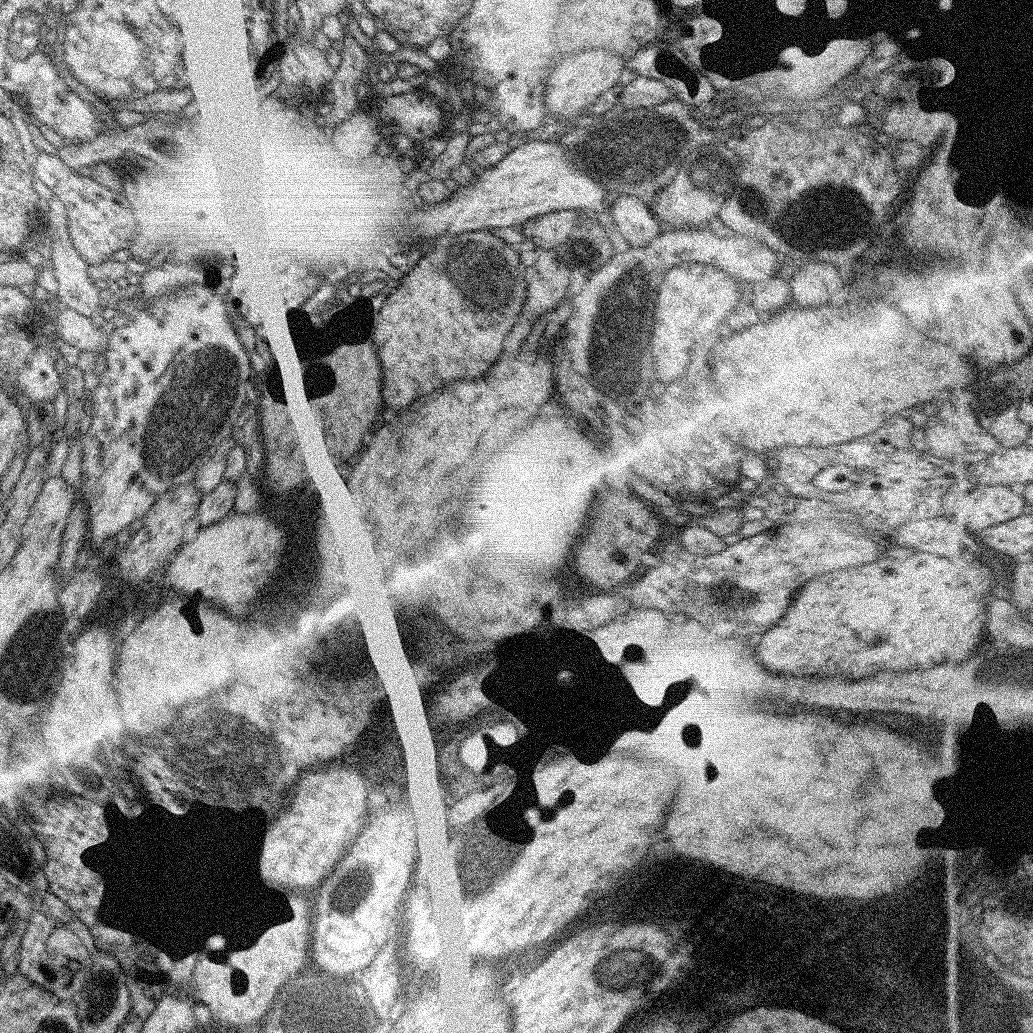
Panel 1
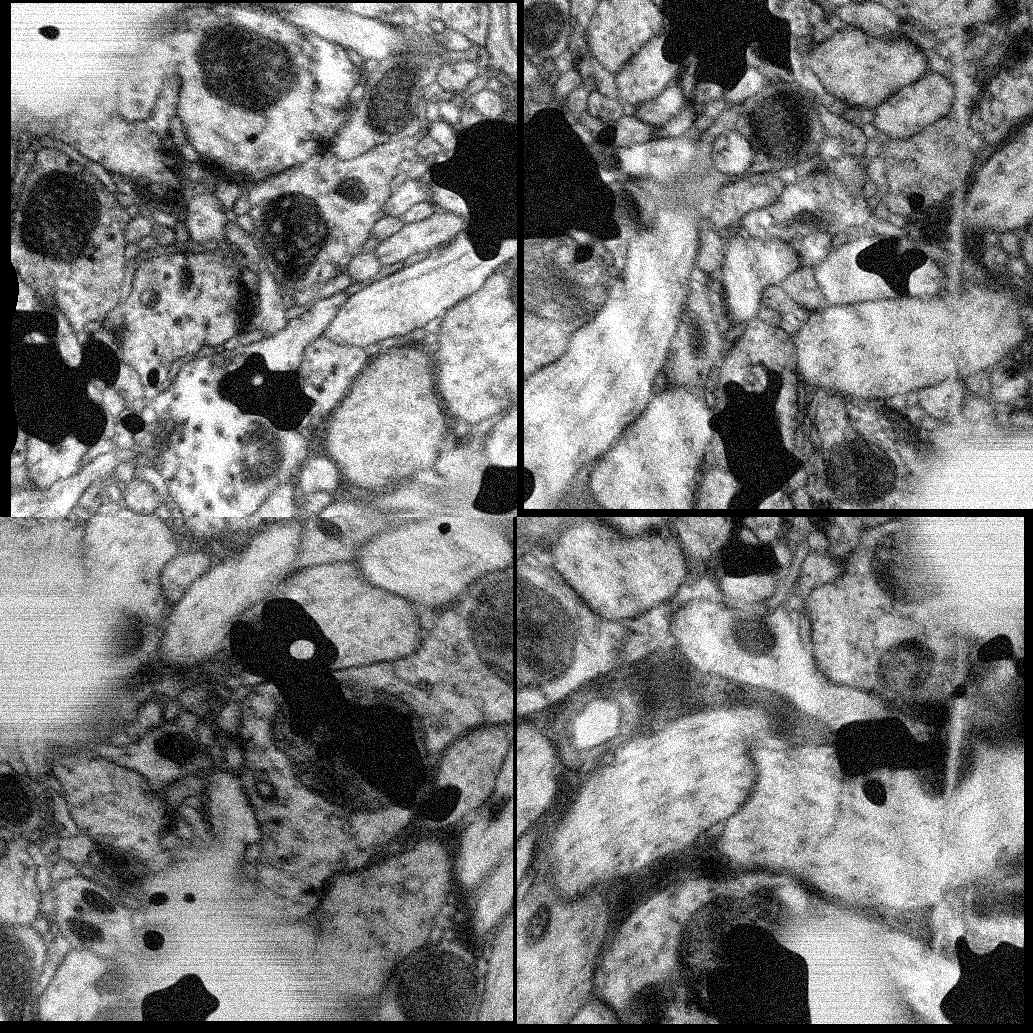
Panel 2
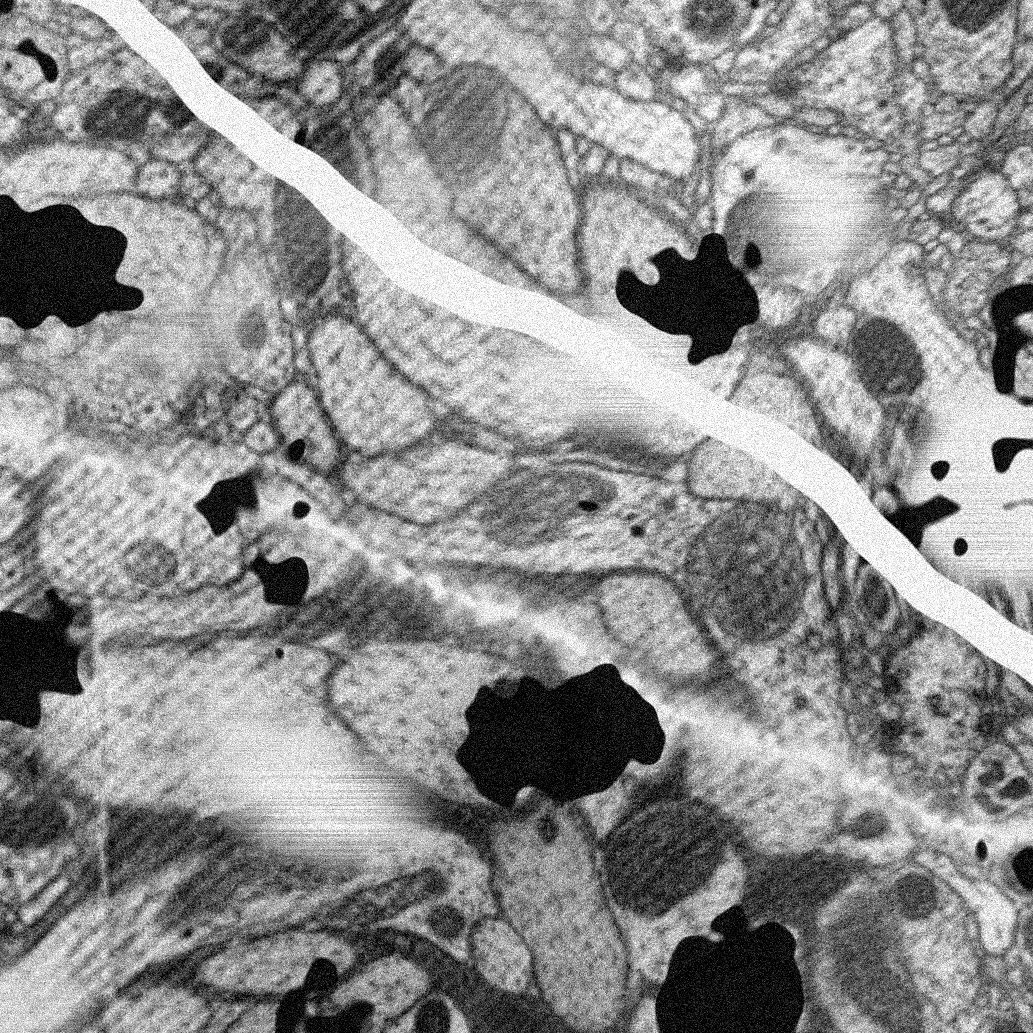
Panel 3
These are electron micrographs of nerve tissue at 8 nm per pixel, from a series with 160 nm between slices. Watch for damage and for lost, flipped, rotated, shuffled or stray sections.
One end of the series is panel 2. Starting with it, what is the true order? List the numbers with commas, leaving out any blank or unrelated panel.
2, 3, 1

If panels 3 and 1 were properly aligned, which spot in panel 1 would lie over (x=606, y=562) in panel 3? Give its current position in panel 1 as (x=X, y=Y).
(x=360, y=735)

